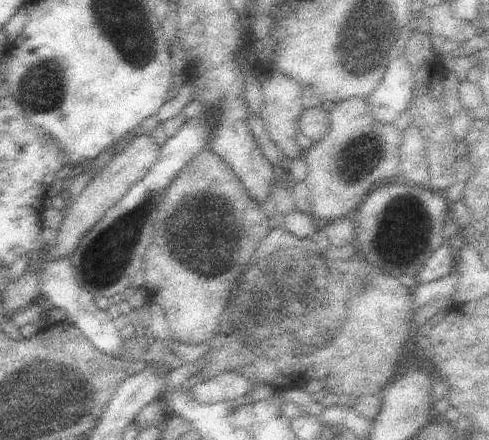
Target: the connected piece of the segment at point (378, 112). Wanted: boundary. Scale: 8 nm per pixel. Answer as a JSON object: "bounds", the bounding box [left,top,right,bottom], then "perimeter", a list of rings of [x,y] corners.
{"bounds":[368,57,412,123],"perimeter":[[[404,57],[390,61],[384,79],[368,97],[370,115],[376,123],[394,123],[412,97],[412,71]]]}

